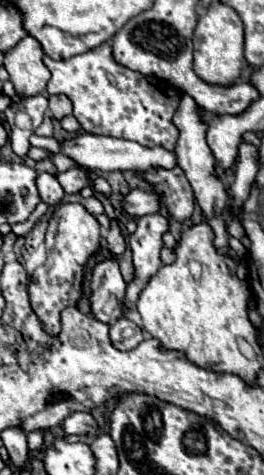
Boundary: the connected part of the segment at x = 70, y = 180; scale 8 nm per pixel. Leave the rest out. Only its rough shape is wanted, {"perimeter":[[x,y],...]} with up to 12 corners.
{"perimeter":[[78,166],[62,172],[58,182],[64,192],[76,194],[90,184]]}

